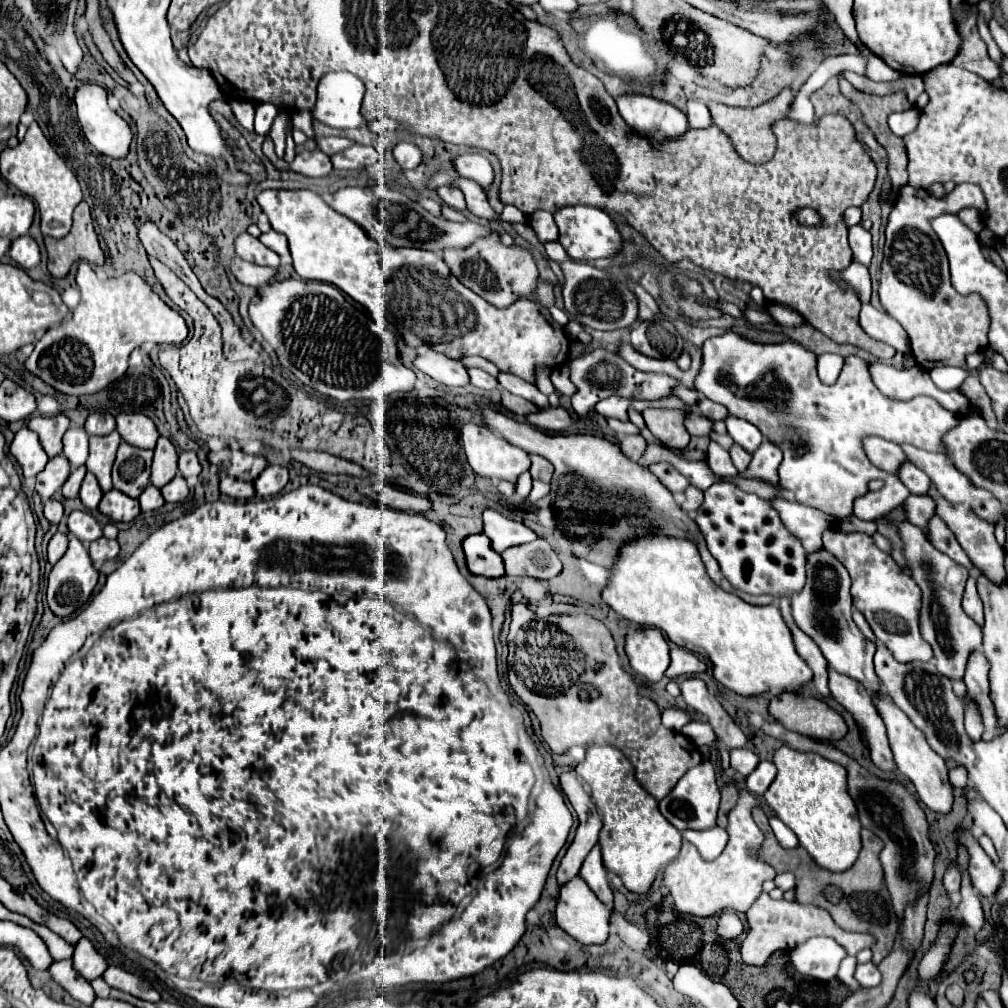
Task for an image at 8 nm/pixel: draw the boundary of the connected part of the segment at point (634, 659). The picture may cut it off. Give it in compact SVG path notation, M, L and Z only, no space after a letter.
M641 627L625 637L625 653L635 673L659 681L669 667L669 645L659 629Z

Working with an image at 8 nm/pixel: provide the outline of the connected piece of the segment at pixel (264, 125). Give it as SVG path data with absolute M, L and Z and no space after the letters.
M261 103L255 111L255 129L261 129L261 135L267 135L269 129L273 127L273 121L277 117L279 109L271 103Z

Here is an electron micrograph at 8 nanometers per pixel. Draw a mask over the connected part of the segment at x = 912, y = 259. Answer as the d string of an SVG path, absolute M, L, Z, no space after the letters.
M911 185L899 189L885 229L887 241L885 259L881 265L879 297L883 309L907 331L911 353L919 367L931 371L935 365L951 365L967 371L967 379L959 387L959 393L979 409L979 415L985 419L987 427L997 431L999 425L991 407L991 399L979 383L979 373L965 365L965 357L969 353L977 353L987 347L987 309L981 296L973 293L963 297L951 287L945 249L929 225L929 217L959 213L965 207L975 207L979 211L985 207L985 197L977 185L957 185L943 199L937 199L929 191L915 189Z

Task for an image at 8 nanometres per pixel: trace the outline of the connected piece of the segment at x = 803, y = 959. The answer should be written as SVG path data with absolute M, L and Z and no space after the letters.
M811 937L791 951L791 963L803 975L829 981L837 975L839 963L845 955L847 953L837 941L829 937Z

